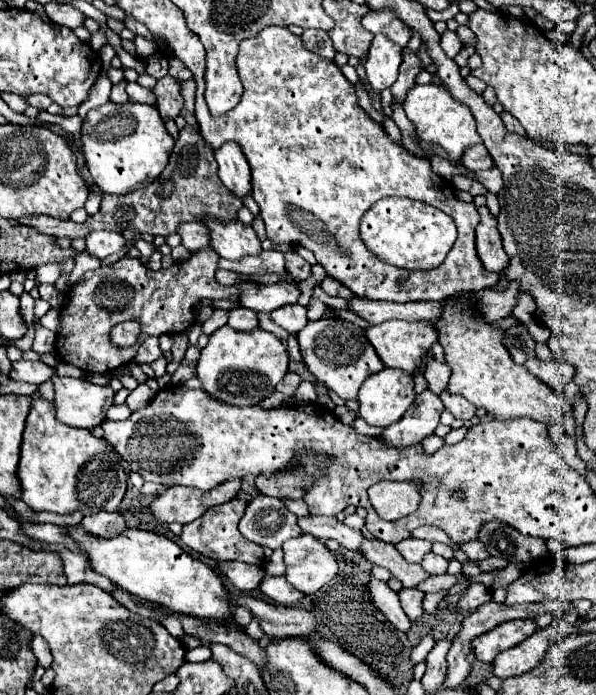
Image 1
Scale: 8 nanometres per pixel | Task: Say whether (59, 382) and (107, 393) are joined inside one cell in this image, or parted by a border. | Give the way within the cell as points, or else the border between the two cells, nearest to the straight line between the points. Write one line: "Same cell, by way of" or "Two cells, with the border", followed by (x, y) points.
Same cell, by way of (64, 392)

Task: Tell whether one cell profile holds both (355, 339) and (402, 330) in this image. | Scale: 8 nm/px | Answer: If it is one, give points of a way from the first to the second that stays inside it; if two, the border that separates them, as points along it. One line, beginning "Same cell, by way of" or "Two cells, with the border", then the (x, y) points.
Two cells, with the border (365, 331), (368, 341), (370, 341), (370, 343), (374, 346), (374, 349), (376, 350), (378, 357), (380, 357), (382, 363), (384, 363), (385, 366)

